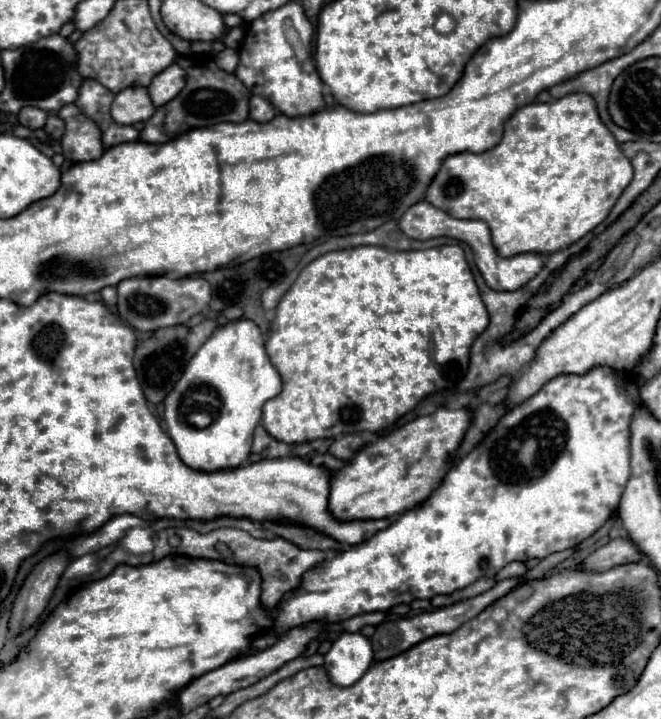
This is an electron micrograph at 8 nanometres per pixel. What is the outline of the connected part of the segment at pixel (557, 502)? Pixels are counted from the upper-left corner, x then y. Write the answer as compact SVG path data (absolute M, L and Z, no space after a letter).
M594 366L588 374L582 374L582 376L560 374L560 376L552 378L534 396L530 396L522 404L508 410L502 416L502 420L498 422L498 426L494 426L494 430L484 438L484 444L480 442L466 458L462 458L456 466L452 466L452 470L442 480L442 486L438 490L434 490L434 494L422 506L416 506L414 510L404 512L396 522L392 522L388 528L380 530L378 534L374 534L370 540L350 546L346 552L338 554L330 562L326 560L322 566L318 566L318 570L314 570L314 574L306 574L306 582L302 582L302 586L298 590L294 590L294 594L286 594L286 598L282 598L282 606L278 606L278 618L274 622L274 630L270 634L258 636L254 640L254 650L262 650L262 648L270 646L270 642L274 642L274 638L278 638L282 632L286 632L294 626L312 622L312 620L342 622L342 620L348 620L358 614L388 610L402 602L410 604L412 600L418 600L418 598L432 598L436 594L452 594L454 590L466 588L476 578L482 578L482 576L492 578L498 570L502 570L506 564L510 564L514 560L526 562L530 558L546 558L548 554L554 554L554 552L560 552L560 550L566 550L566 548L572 548L572 546L584 542L614 514L614 510L620 502L622 490L630 478L630 424L632 424L632 418L634 418L638 406L642 406L642 400L640 400L636 382L630 376L622 376L620 372L612 370L610 366Z

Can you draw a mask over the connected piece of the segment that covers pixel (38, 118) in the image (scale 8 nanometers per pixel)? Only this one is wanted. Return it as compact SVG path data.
M22 110L22 114L18 114L18 122L30 130L44 128L46 120L48 120L48 114L44 110Z

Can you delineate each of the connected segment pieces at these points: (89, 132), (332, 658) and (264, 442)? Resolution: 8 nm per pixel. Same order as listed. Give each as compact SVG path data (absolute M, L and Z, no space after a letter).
M76 104L62 106L56 116L64 122L62 134L62 154L74 162L86 162L100 158L104 152L102 144L102 130L100 126L90 120Z
M344 632L324 656L324 670L332 684L346 688L358 682L362 674L372 666L372 646L362 634Z
M258 424L254 430L254 444L252 444L252 452L262 452L268 444L270 444L270 434L266 434L266 430Z

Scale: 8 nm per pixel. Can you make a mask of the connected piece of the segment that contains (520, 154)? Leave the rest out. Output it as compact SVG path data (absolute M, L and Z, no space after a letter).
M578 92L578 94L568 94L566 98L560 98L560 100L554 100L554 102L546 102L546 104L528 104L528 106L522 106L518 108L506 122L504 126L504 136L500 140L498 146L494 146L492 150L488 152L482 152L482 154L470 154L470 152L462 152L462 154L452 154L444 160L442 168L438 170L438 174L434 176L432 184L428 186L426 190L426 200L448 212L450 216L454 218L476 218L476 220L482 220L488 224L490 232L492 232L492 242L494 242L494 248L500 256L504 258L512 258L516 254L552 254L552 252L560 252L560 250L566 250L570 248L574 242L578 242L582 236L586 236L588 232L592 232L600 222L606 220L606 216L610 214L610 210L614 208L616 200L620 198L622 190L626 190L626 186L630 184L630 178L634 176L634 170L630 166L630 160L622 154L620 150L620 144L616 142L616 138L610 134L610 130L604 126L604 122L600 120L600 114L598 114L598 108L596 108L596 100L590 96L590 94L584 94L584 92Z

